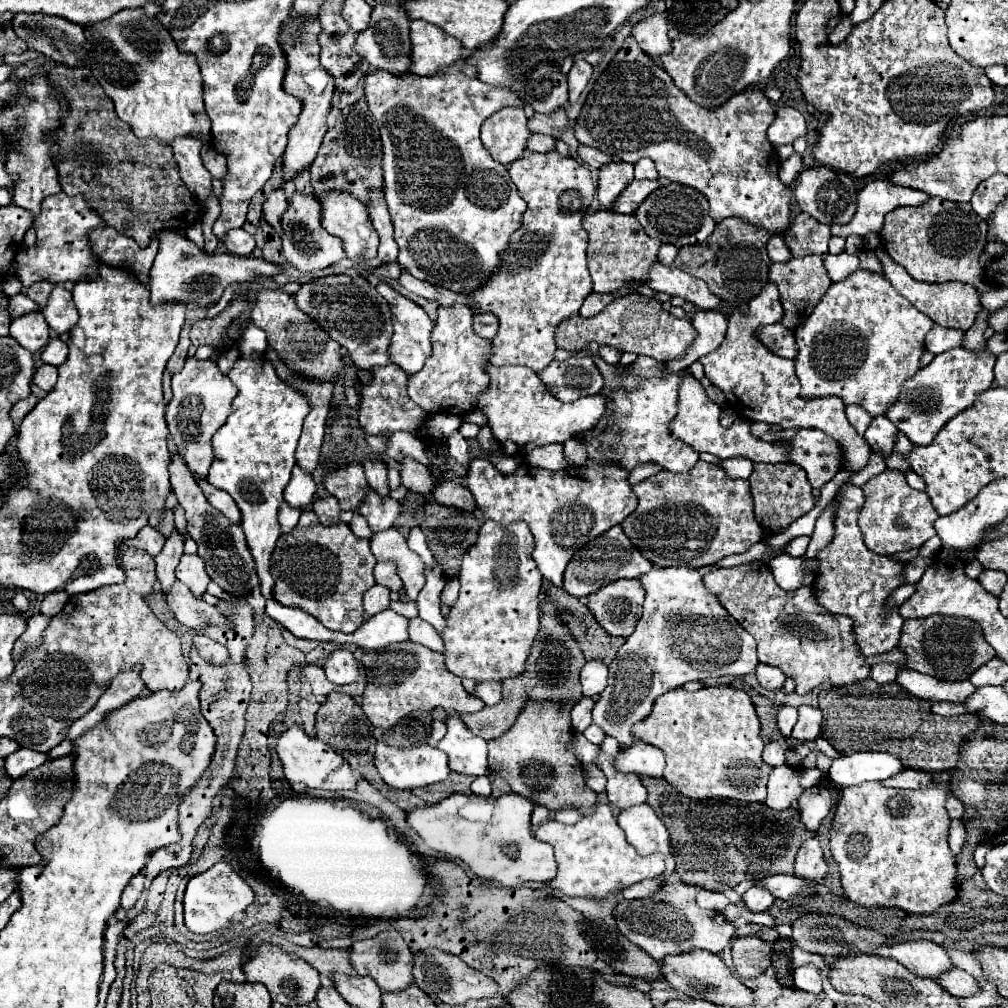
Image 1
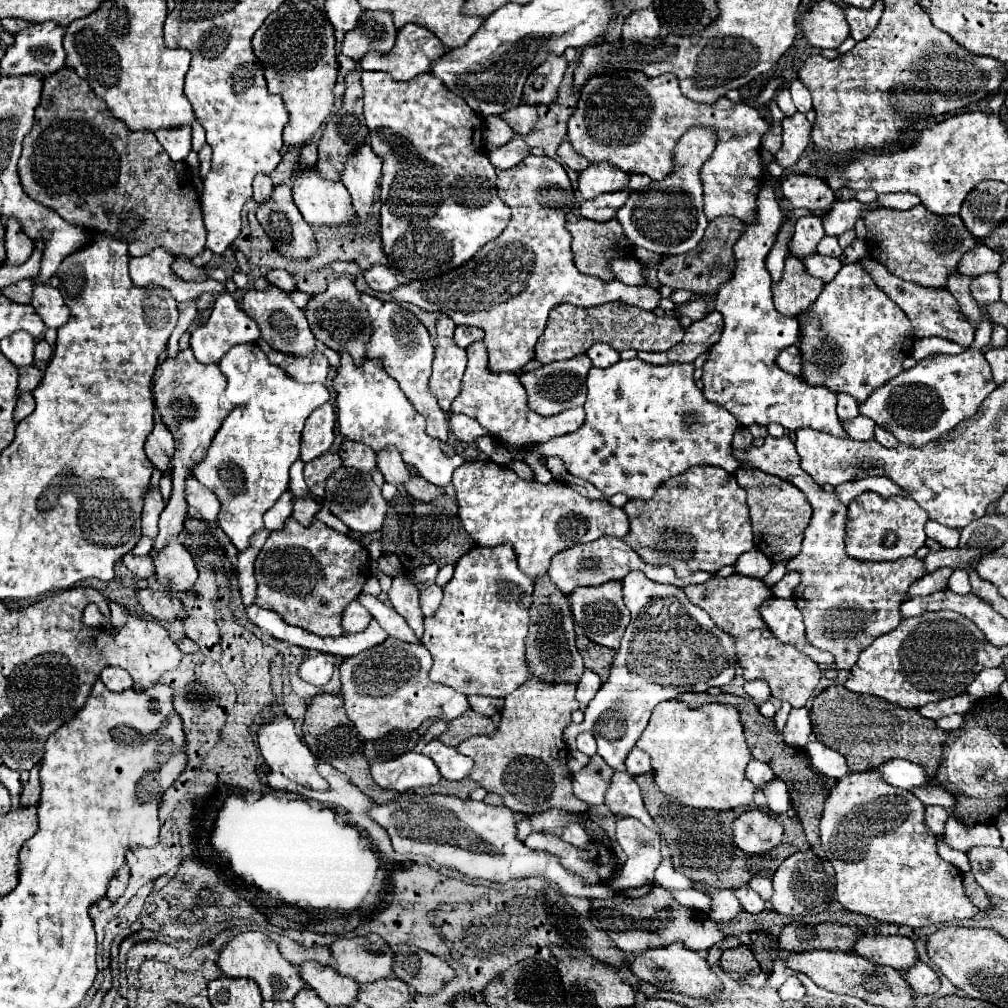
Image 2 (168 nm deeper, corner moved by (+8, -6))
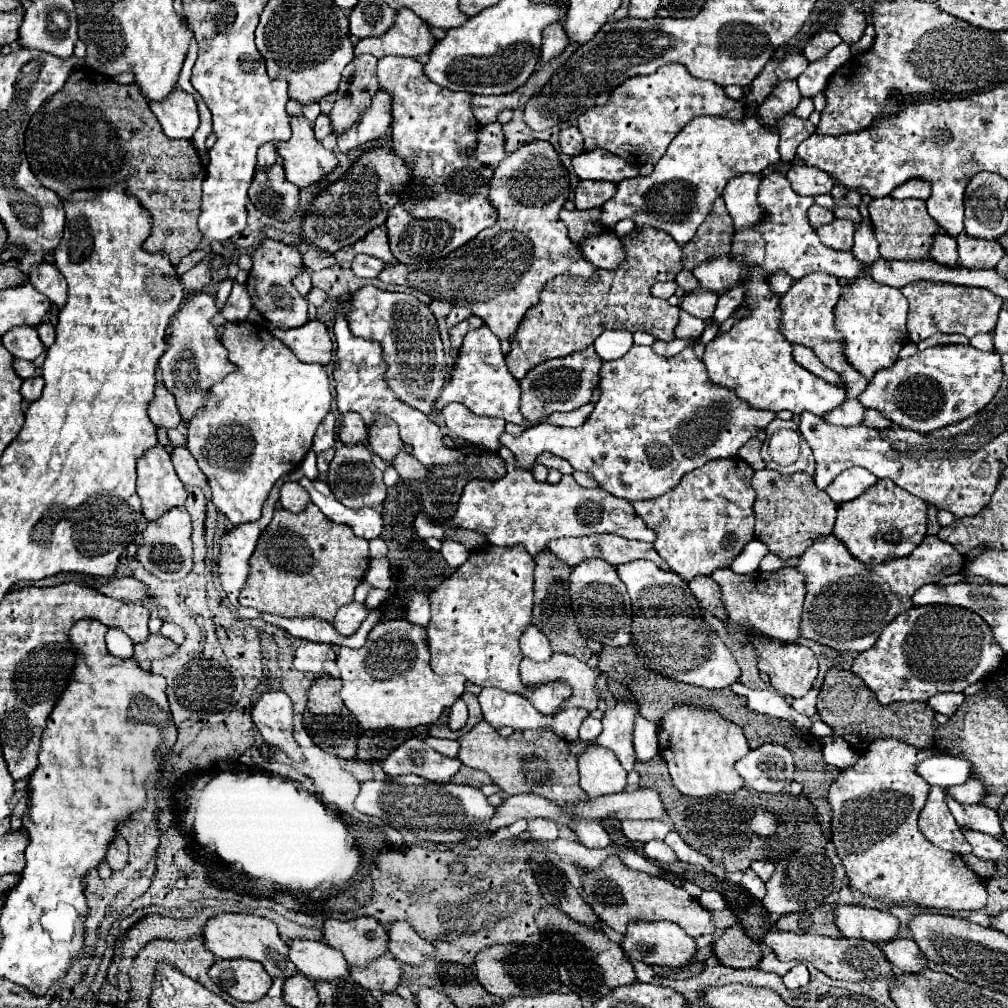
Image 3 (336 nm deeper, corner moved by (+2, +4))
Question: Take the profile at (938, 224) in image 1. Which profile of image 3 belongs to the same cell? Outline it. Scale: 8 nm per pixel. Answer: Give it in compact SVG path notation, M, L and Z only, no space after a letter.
M892 196L870 200L868 204L870 220L874 224L874 234L880 244L880 256L888 260L916 260L930 258L930 244L936 232L936 220L926 212L924 200L894 200Z

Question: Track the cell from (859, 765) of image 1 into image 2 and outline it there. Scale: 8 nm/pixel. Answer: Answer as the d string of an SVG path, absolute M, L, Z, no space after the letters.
M886 760L880 766L870 768L872 772L878 772L882 776L882 780L890 786L902 788L902 790L912 790L916 786L926 786L928 784L928 776L922 770L922 766L906 762L906 760Z

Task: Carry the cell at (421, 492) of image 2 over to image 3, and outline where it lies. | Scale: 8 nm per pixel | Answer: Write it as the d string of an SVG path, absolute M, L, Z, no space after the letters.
M398 452L396 458L392 460L392 466L400 474L400 478L422 480L424 476L428 476L428 468L424 468L420 462L416 462L414 456L408 454L408 452Z

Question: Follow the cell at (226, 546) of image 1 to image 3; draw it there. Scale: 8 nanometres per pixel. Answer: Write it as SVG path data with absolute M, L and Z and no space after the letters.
M156 384L154 398L148 406L148 416L152 418L154 426L164 426L166 430L176 428L180 424L178 406L174 402L174 396L164 388L164 384Z

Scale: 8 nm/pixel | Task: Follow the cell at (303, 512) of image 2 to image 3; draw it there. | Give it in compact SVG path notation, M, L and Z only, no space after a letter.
M284 482L280 486L280 504L290 512L300 512L310 500L304 498L304 488L298 482Z

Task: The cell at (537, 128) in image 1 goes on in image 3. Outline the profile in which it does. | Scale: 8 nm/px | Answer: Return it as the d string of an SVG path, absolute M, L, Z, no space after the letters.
M504 94L504 96L472 96L472 112L478 124L496 122L496 114L504 108L514 110L520 100L520 94Z

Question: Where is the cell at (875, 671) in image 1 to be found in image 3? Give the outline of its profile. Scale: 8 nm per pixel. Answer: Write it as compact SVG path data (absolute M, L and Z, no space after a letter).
M932 604L932 606L914 606L908 612L900 614L880 636L880 640L870 648L860 652L854 662L852 662L852 672L858 674L864 684L876 694L880 704L890 704L890 702L926 702L934 694L940 692L962 692L966 686L976 684L982 680L986 674L994 672L1000 666L1004 652L996 644L992 630L980 616L974 612L968 612L966 608L958 606L942 606L942 604Z

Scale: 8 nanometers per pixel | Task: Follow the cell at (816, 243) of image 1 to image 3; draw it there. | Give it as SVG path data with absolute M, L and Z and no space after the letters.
M812 204L810 210L808 210L808 218L810 218L810 224L812 228L818 228L822 224L828 224L834 220L834 212L828 210L828 208L822 208L818 204Z

